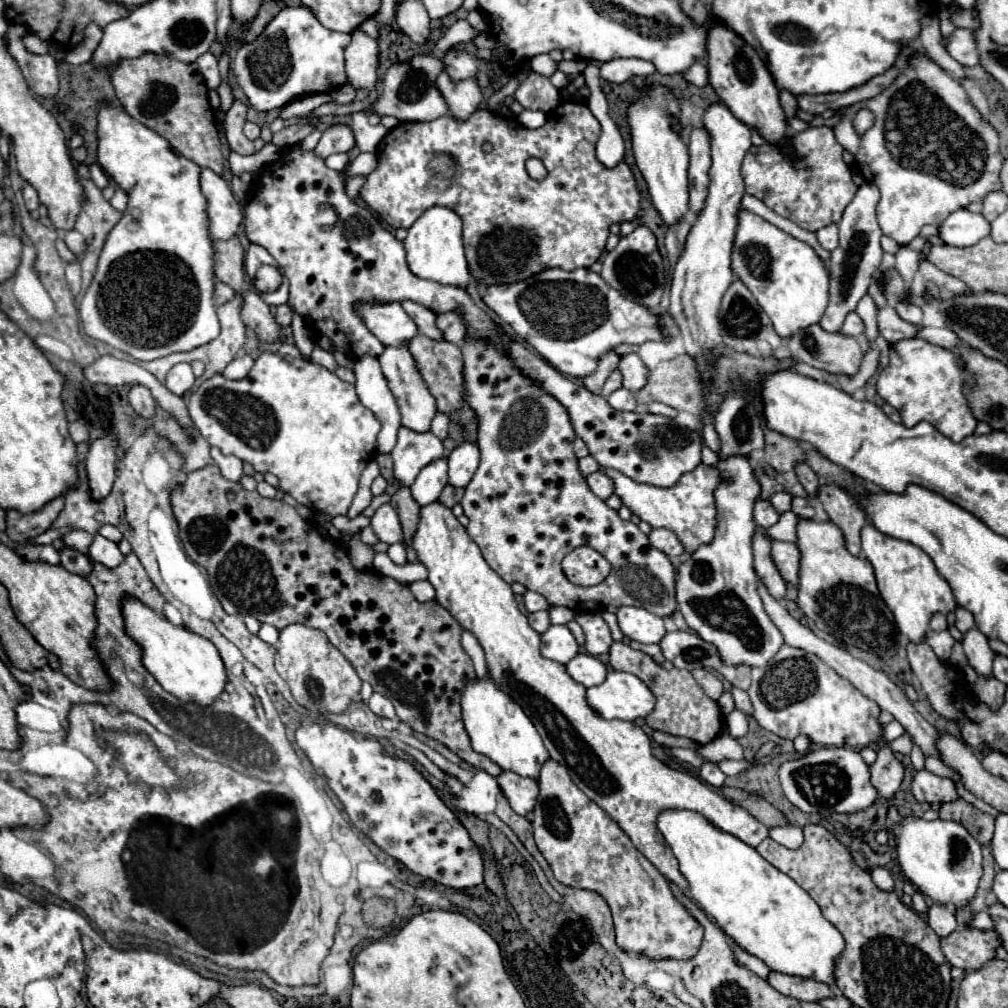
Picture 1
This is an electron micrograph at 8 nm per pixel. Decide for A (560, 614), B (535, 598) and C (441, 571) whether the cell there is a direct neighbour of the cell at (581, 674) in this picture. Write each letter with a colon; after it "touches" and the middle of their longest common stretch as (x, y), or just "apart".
A: apart
B: apart
C: touches (574, 679)

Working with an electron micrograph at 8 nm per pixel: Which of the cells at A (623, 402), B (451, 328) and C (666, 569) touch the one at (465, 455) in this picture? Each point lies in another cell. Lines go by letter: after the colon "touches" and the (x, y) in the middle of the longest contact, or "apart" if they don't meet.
A: apart
B: apart
C: touches (477, 467)

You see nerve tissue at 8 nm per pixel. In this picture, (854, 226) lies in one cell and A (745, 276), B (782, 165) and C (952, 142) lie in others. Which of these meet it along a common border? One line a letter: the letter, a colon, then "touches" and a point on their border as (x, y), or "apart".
A: touches (828, 292)
B: touches (848, 204)
C: touches (877, 205)

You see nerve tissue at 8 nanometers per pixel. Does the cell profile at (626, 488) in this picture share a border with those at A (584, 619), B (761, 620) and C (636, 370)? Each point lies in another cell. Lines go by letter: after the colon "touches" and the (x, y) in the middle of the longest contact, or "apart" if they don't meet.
A: apart
B: touches (715, 513)
C: apart

